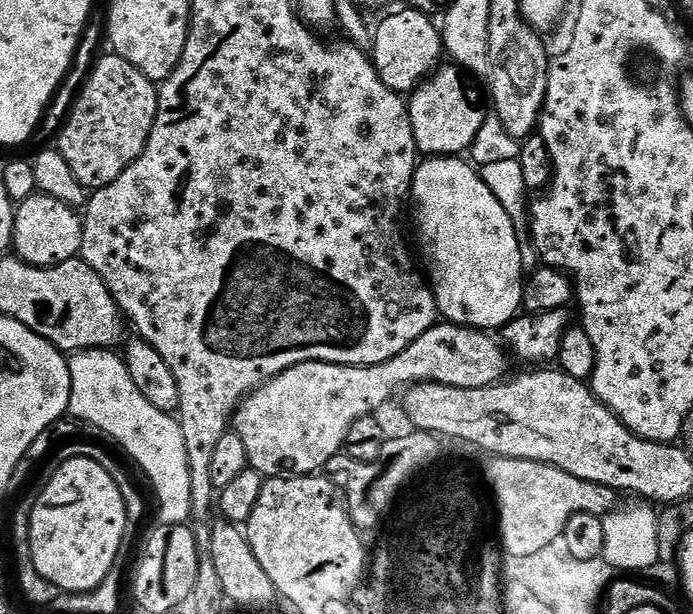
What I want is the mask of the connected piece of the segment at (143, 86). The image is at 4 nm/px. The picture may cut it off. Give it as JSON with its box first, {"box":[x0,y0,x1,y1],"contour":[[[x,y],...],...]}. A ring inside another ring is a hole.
{"box":[58,54,158,190],"contour":[[[115,54],[107,55],[93,66],[58,143],[62,158],[74,170],[74,178],[88,190],[105,188],[140,157],[148,145],[158,110],[157,85],[130,62]]]}

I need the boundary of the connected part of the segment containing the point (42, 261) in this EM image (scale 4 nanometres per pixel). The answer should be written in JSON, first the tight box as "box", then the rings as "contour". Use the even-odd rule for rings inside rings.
{"box":[12,194,84,268],"contour":[[[33,194],[15,205],[15,214],[12,248],[19,259],[36,268],[53,268],[80,256],[84,221],[77,209],[66,202],[58,202],[58,198]]]}

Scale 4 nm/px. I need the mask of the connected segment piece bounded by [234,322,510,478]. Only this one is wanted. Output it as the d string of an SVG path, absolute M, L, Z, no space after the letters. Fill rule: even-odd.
M438 322L430 330L426 330L426 334L422 334L422 338L414 338L414 342L410 342L410 346L406 346L406 350L402 350L402 354L398 354L394 358L390 358L381 364L374 366L350 366L349 364L327 364L326 362L302 362L298 366L294 366L290 370L286 370L282 374L278 374L273 380L267 380L261 388L256 389L252 395L244 399L244 403L236 410L234 417L234 430L242 438L242 442L246 442L246 454L248 455L248 466L260 472L265 478L274 476L311 476L324 470L324 467L335 458L341 455L344 443L346 442L346 434L350 434L350 426L354 426L354 422L363 416L371 416L379 413L380 407L391 398L395 392L403 393L412 387L413 384L441 384L442 386L454 386L455 388L485 388L491 384L499 384L509 375L508 360L509 353L506 351L503 343L495 335L489 334L487 331L479 328L464 328L461 324L449 324L447 322Z

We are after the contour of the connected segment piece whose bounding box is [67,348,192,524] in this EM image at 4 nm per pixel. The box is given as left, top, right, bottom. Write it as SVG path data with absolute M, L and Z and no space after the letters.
M91 348L71 353L70 402L67 415L105 432L148 475L156 496L160 499L161 524L183 524L191 517L190 466L186 458L186 442L182 438L179 419L163 412L146 399L146 394L134 386L134 378L124 365L123 355L106 348Z

